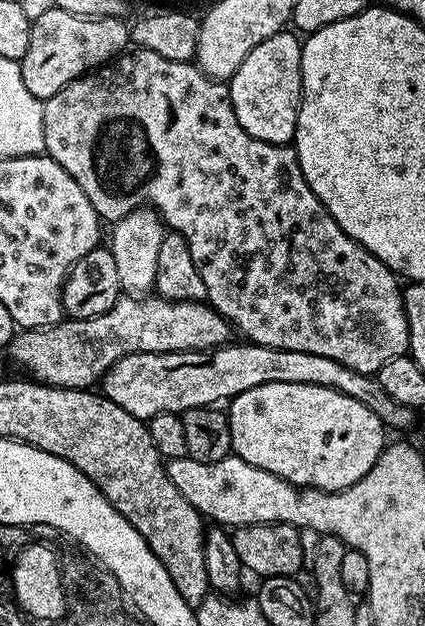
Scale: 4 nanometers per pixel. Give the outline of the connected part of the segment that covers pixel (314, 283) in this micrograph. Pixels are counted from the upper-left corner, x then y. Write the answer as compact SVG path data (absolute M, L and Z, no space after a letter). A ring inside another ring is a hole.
M129 49L104 67L98 67L96 71L80 75L75 81L63 85L63 89L44 100L44 104L45 151L56 163L63 165L63 169L67 169L75 181L79 181L79 189L87 193L87 201L95 205L95 213L102 220L116 221L127 217L138 204L153 208L170 232L181 235L187 241L195 269L199 269L199 277L203 277L203 285L207 285L209 306L214 307L229 322L230 328L237 330L238 327L248 342L271 349L296 349L298 353L331 357L331 361L339 361L339 365L347 365L347 369L355 369L370 377L376 376L377 371L383 369L387 361L391 361L391 357L408 352L409 326L403 287L397 284L398 276L366 247L355 242L335 221L335 217L327 213L319 197L315 197L311 185L307 185L299 157L292 146L259 141L251 137L243 125L239 125L239 117L235 117L235 109L231 105L228 82L204 75L201 68L192 62L167 61L167 57L159 57L159 53Z

